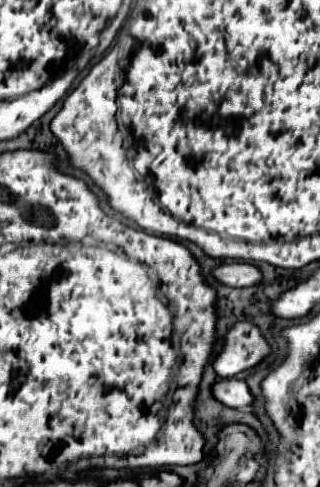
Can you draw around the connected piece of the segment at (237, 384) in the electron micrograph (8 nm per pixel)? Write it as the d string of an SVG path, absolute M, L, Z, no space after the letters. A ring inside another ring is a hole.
M224 379L216 383L212 391L214 391L214 397L218 397L218 401L222 401L232 409L254 405L254 395L250 393L248 385L240 379Z

